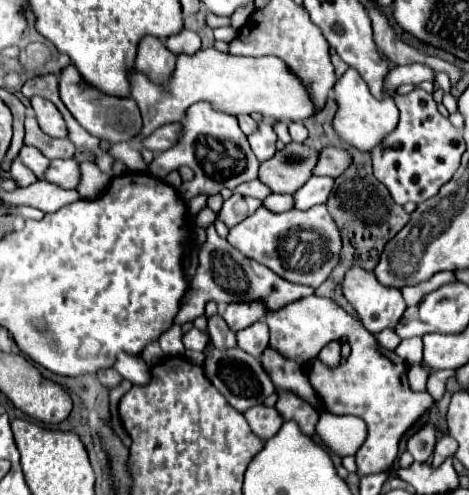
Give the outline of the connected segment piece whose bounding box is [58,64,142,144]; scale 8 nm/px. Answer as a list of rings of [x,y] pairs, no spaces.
[[[68,66],[60,76],[60,98],[70,110],[70,114],[78,120],[78,124],[88,130],[92,136],[108,142],[128,142],[136,138],[142,130],[142,114],[138,104],[132,98],[122,98],[122,96],[110,96],[88,84],[78,72],[76,66]]]

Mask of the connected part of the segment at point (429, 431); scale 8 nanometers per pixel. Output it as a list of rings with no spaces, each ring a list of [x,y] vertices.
[[[430,422],[430,424],[422,426],[416,434],[412,434],[408,438],[408,452],[414,456],[414,460],[426,462],[432,456],[432,452],[434,452],[434,444],[436,444],[434,426]]]

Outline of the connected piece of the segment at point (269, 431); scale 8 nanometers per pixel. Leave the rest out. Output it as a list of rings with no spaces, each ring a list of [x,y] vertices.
[[[252,406],[250,410],[244,412],[244,418],[248,422],[248,426],[252,428],[252,432],[260,438],[260,440],[268,440],[272,438],[278,428],[284,424],[282,416],[276,412],[276,408],[268,408],[268,406]]]

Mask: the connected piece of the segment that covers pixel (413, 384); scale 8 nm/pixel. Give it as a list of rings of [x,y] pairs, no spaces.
[[[412,364],[408,370],[408,380],[410,380],[410,388],[420,392],[426,388],[426,380],[428,380],[428,370],[422,364]]]

